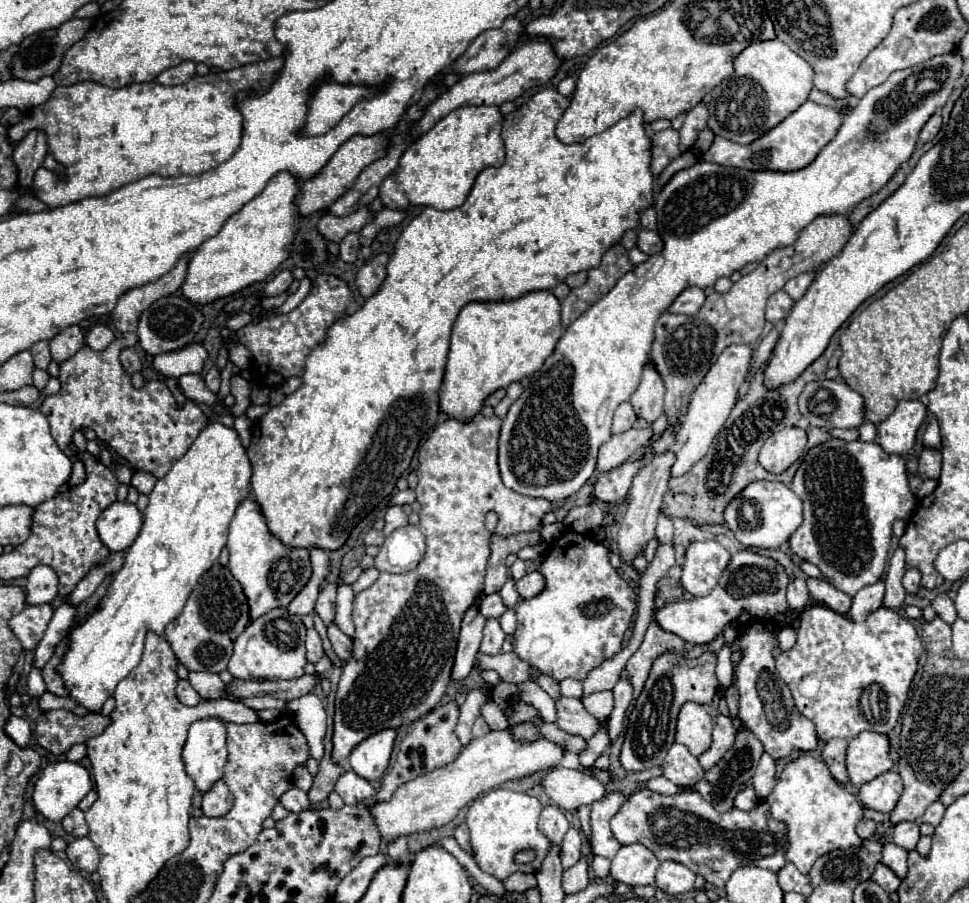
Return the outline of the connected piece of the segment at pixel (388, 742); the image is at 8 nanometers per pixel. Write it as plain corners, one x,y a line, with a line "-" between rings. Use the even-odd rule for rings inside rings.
390,728
360,742
350,754
352,770
366,780
382,778
392,756
394,738
396,738
396,730

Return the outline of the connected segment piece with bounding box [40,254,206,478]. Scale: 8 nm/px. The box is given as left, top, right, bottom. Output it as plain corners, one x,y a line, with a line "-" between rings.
184,254
176,266
156,282
124,292
112,310
112,322
122,336
102,352
94,352
90,346
82,346
72,358
60,364
62,388
58,394
44,398
40,412
48,418
50,432
62,450
66,450
74,432
88,426
98,434
98,440
106,442
120,456
124,456
134,470
152,472
156,478
164,478
172,464
186,454
200,430
206,426
206,416
194,402
186,402
184,408
178,408
172,392
162,380
148,382
136,390
130,382
130,376
118,362
118,354
124,346
135,346
138,343
140,314
162,296
174,294
182,286
186,270
188,256

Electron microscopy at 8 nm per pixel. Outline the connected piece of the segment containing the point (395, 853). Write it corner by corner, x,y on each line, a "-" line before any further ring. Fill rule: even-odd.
398,838
394,842
390,842
390,846
386,846
386,854
394,864
402,864
408,860
408,846
406,846
406,838

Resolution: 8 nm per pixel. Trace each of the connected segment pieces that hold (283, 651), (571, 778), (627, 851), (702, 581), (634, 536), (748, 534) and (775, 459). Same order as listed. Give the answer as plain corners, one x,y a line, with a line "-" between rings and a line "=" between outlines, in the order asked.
274,608
264,616
252,620
248,628
236,638
234,652
228,662
228,672
240,680
264,678
264,680
292,680
304,676
306,628
300,616
288,614
284,608
=
562,766
548,770
542,776
540,786
550,796
550,800
564,810
578,810
582,804
590,806
606,794
604,784
594,776
=
642,844
622,846
612,860
610,876
616,882
630,886
654,884
654,874
660,866
660,860
=
716,540
692,542
684,554
680,584
692,596
706,596
718,584
724,568
730,562
730,552
=
674,452
656,454
654,460
650,464
646,464
644,468
640,468
640,472
632,480
630,498
628,498
628,510
626,510
626,514
624,514
622,522
620,522
620,528
618,528
618,550
620,550
620,560
624,564
632,564
634,558
644,554
646,544
654,538
656,518
660,514
660,508
662,508
662,498
664,498
664,494
668,490
670,470
672,470
674,462
676,462
=
756,480
738,492
724,508
724,524
746,548
778,548
802,524
802,500
782,482
=
782,428
774,432
762,446
758,462
772,474
782,474
794,464
806,448
806,432
802,428

